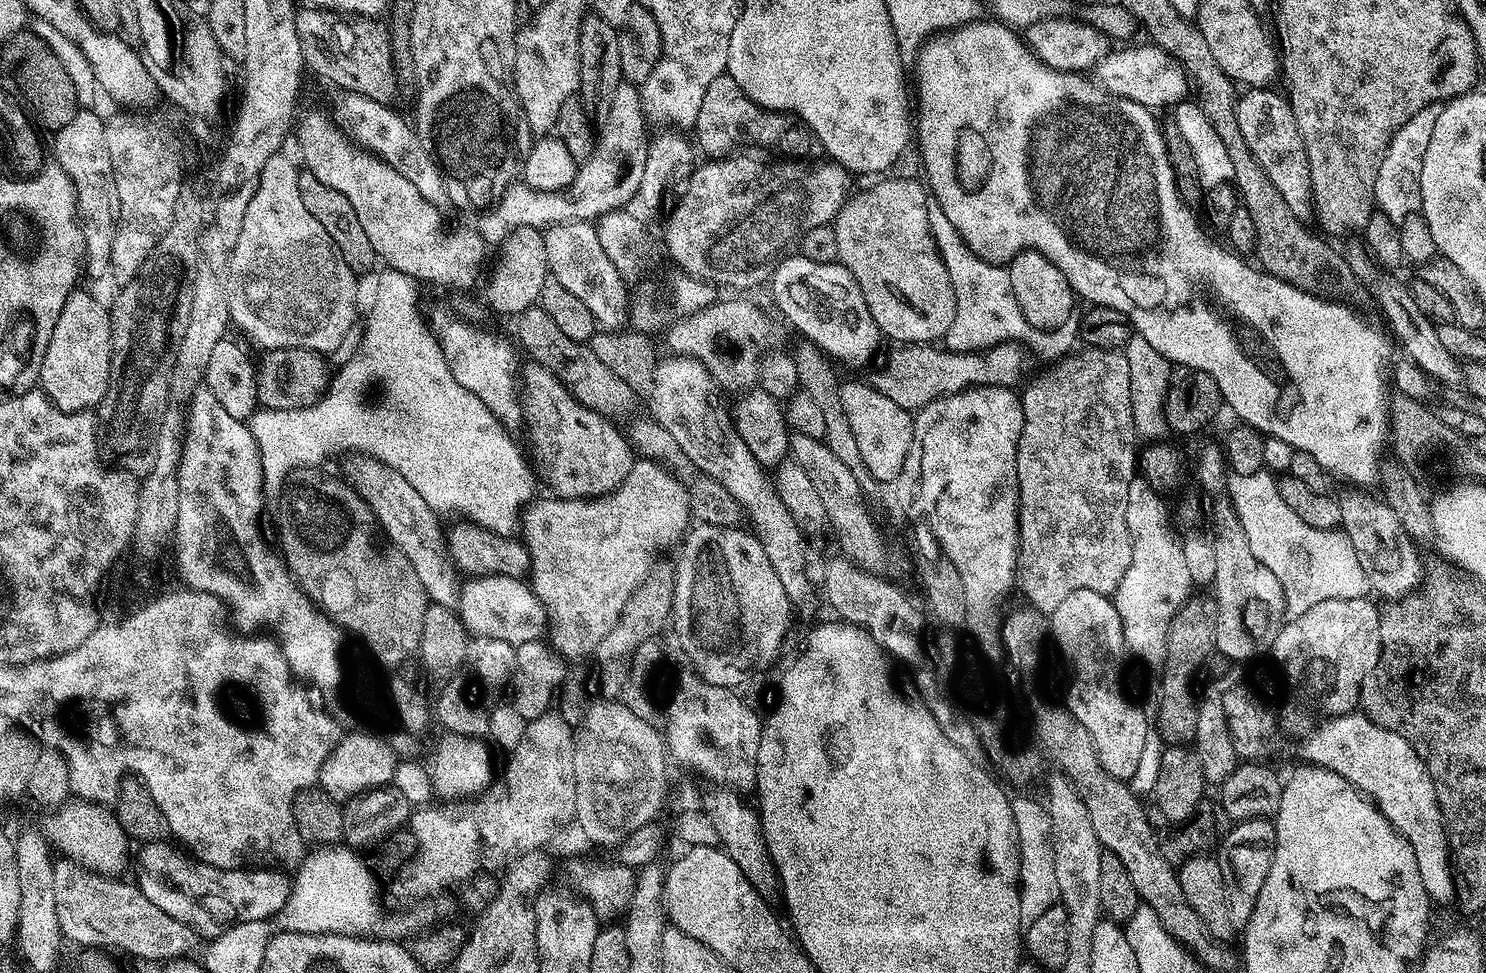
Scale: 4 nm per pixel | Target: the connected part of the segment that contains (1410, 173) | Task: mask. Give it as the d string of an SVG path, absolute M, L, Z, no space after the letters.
M1432 104L1429 108L1418 110L1418 114L1414 114L1414 118L1410 118L1410 122L1406 122L1406 126L1402 126L1394 134L1394 138L1388 143L1387 150L1380 157L1380 165L1378 166L1378 182L1376 183L1376 208L1389 216L1391 220L1401 221L1408 214L1414 214L1420 211L1420 179L1422 178L1422 158L1426 158L1426 146L1430 146L1430 138L1434 134L1434 122L1438 122L1438 114L1441 105Z

